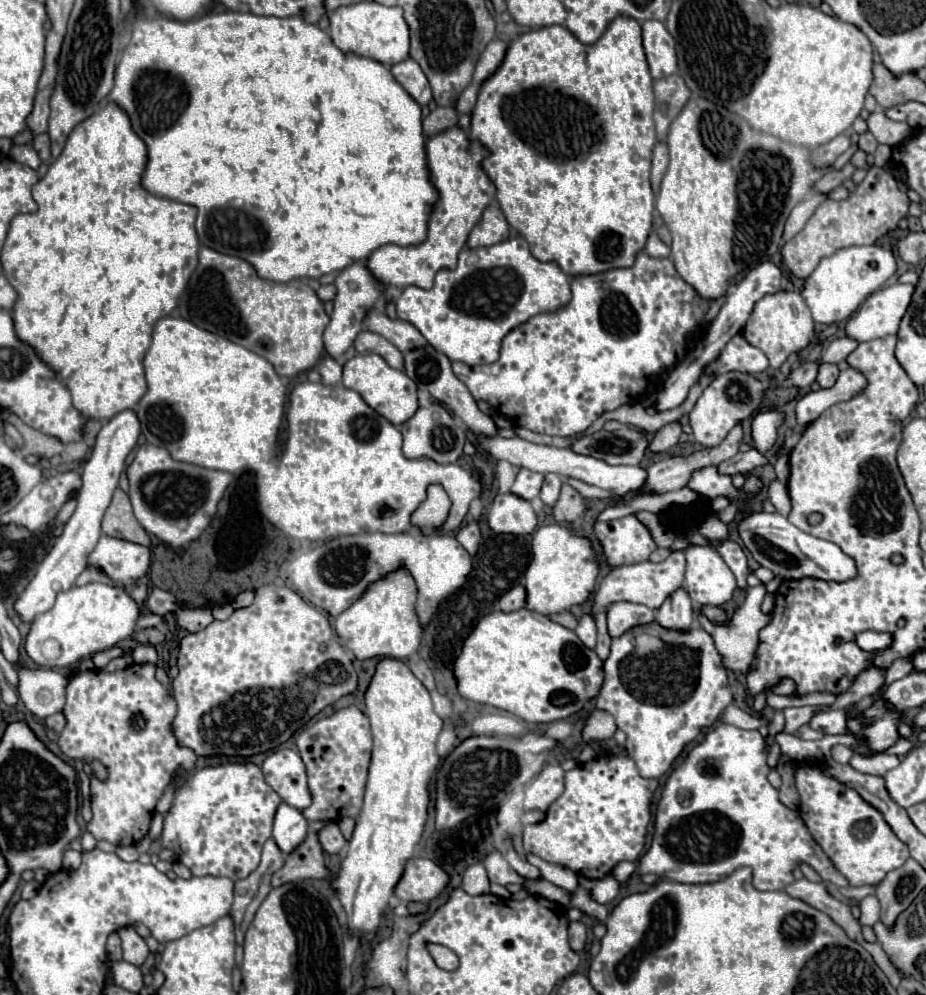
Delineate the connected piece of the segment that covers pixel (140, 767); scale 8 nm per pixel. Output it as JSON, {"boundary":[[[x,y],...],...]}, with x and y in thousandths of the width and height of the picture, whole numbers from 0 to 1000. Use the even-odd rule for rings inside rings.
{"boundary":[[[140,668],[132,674],[114,676],[108,672],[82,676],[76,680],[76,686],[71,690],[71,731],[65,737],[63,749],[65,753],[78,761],[89,765],[106,763],[117,773],[117,785],[99,783],[99,825],[93,829],[93,833],[104,843],[114,843],[123,849],[147,849],[162,831],[166,811],[171,803],[175,801],[177,793],[188,785],[188,779],[203,777],[212,769],[212,759],[201,753],[192,751],[190,741],[186,737],[186,725],[190,719],[190,705],[184,701],[184,696],[168,684],[166,680],[168,668]]]}

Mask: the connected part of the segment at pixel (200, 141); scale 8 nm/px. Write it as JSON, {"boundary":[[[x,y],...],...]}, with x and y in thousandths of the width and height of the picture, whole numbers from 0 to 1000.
{"boundary":[[[259,11],[222,13],[220,17],[205,21],[181,17],[147,21],[143,39],[134,47],[125,67],[123,87],[114,97],[114,104],[125,104],[138,116],[145,134],[158,144],[160,164],[153,174],[153,188],[168,198],[210,206],[214,212],[212,234],[216,246],[266,260],[283,280],[305,284],[326,278],[343,280],[352,274],[369,272],[382,262],[395,260],[413,246],[451,246],[460,240],[462,216],[473,202],[473,194],[462,180],[454,106],[423,77],[417,65],[382,53],[369,53],[343,25],[335,25],[322,17],[281,17]]]}

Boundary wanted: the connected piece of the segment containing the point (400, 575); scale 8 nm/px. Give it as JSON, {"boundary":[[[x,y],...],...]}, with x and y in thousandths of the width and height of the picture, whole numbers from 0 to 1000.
{"boundary":[[[430,570],[428,574],[415,578],[413,582],[400,586],[391,596],[391,600],[363,620],[361,630],[369,648],[374,648],[374,652],[378,652],[387,662],[445,660],[456,644],[456,626],[447,612],[449,598],[451,590],[438,570]]]}

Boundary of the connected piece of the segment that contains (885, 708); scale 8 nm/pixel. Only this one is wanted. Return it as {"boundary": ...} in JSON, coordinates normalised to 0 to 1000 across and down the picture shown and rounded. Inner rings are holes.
{"boundary":[[[946,703],[933,715],[933,719],[929,719],[927,723],[916,723],[916,733],[922,739],[933,741],[942,757],[952,757],[972,743],[968,729],[974,717],[963,713],[963,709],[955,707],[952,703]],[[931,727],[937,727],[937,731],[931,731]]]}

